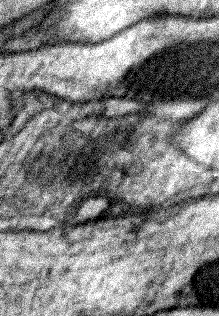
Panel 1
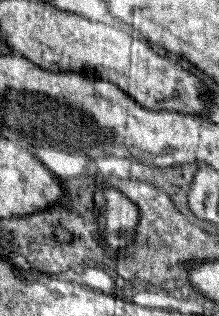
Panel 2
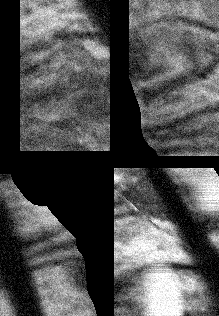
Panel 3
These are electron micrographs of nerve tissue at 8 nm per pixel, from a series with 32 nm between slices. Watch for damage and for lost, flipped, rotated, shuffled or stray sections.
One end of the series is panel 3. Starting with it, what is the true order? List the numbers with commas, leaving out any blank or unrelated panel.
3, 1, 2

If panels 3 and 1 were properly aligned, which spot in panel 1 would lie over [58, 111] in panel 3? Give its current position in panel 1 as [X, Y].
[49, 166]

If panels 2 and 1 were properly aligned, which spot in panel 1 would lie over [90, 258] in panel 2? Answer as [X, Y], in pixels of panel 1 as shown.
[103, 188]

